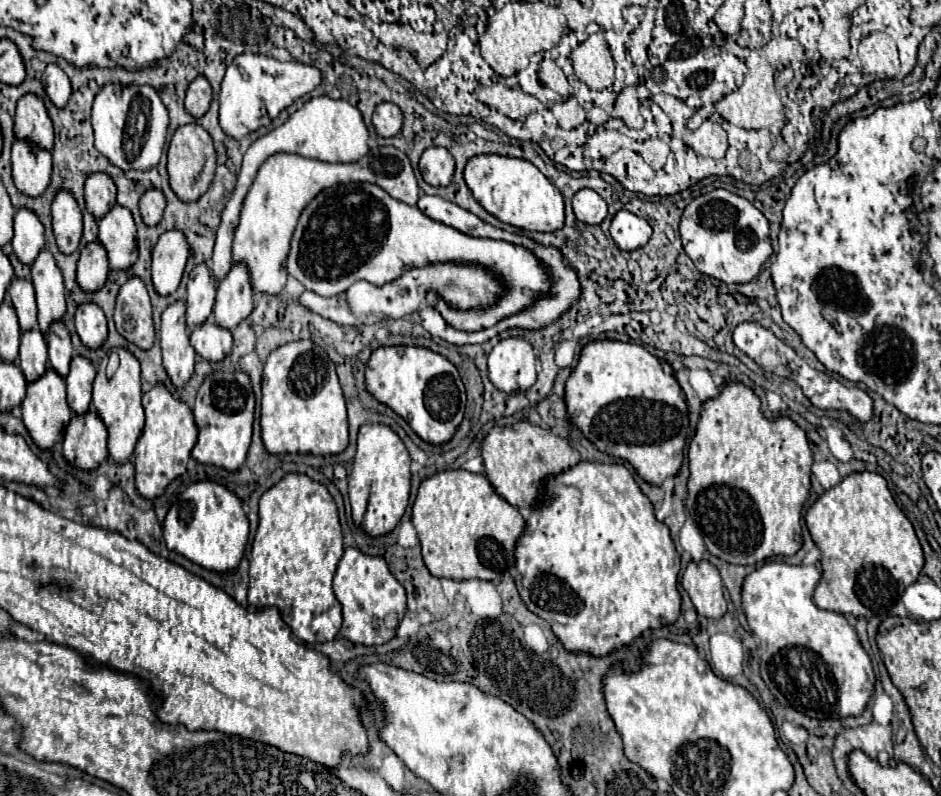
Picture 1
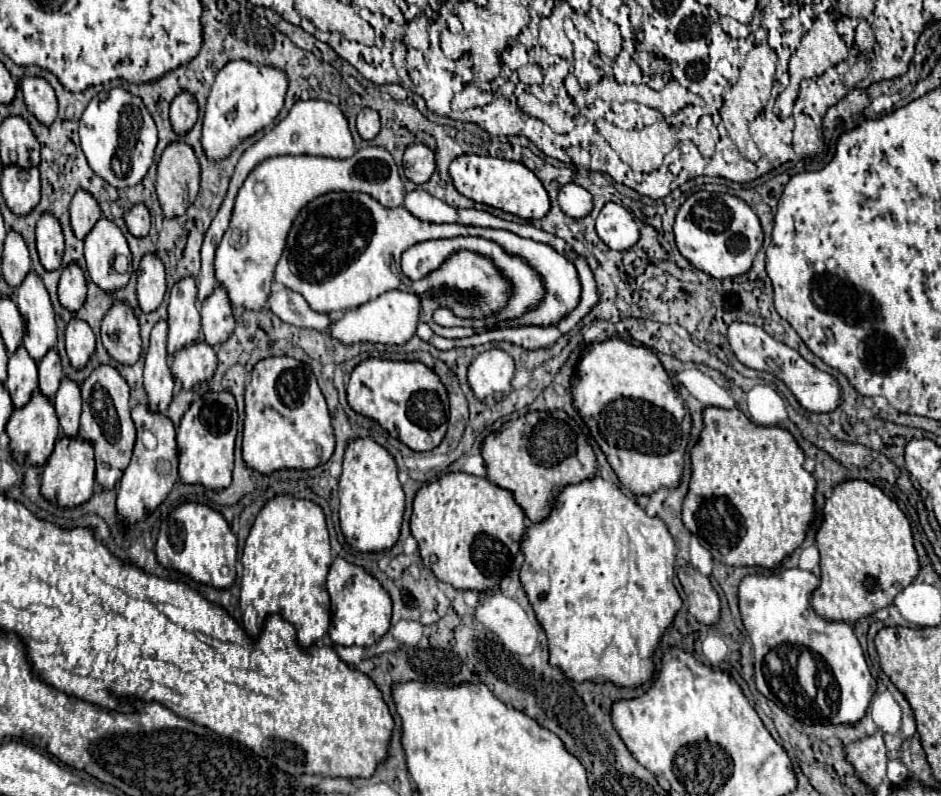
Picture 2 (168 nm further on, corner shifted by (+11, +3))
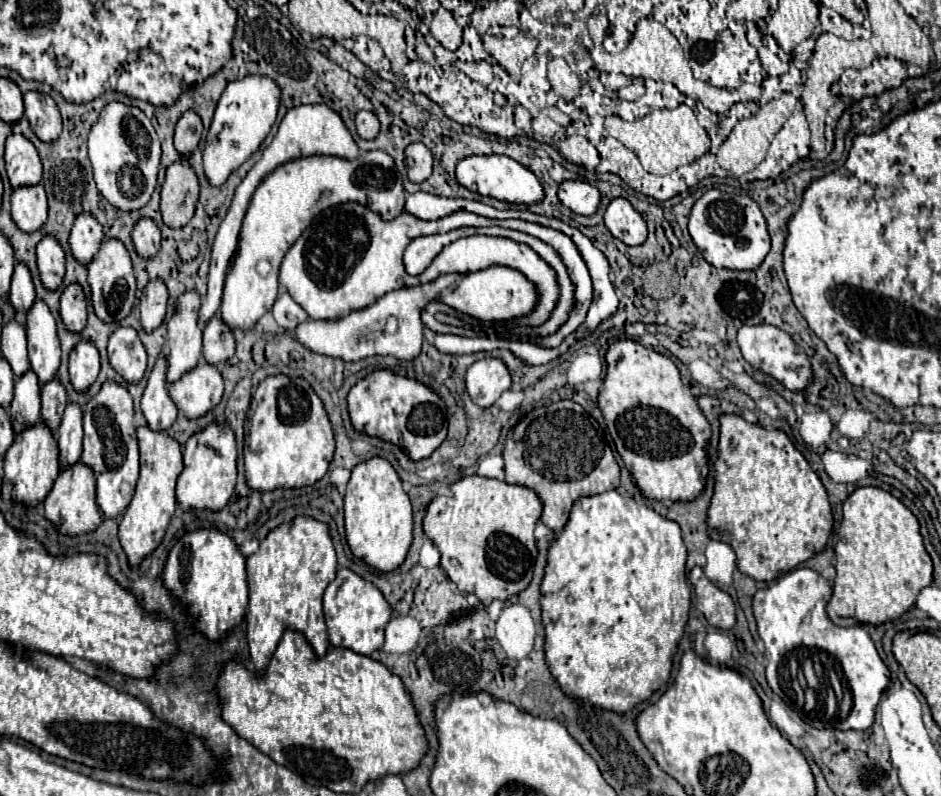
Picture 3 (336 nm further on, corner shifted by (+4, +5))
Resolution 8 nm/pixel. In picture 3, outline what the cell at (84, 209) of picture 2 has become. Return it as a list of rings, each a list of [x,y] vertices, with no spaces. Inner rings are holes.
[[[88,212],[78,214],[70,234],[70,248],[74,258],[82,264],[88,264],[98,252],[102,240],[104,240],[104,230],[102,224],[96,220],[96,216]]]

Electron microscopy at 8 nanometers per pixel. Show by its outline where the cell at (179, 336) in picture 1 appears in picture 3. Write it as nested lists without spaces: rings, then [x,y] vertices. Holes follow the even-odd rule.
[[[164,354],[158,356],[158,360],[150,372],[150,378],[148,378],[148,384],[146,384],[146,390],[142,396],[142,412],[144,412],[148,426],[158,432],[168,430],[172,426],[172,422],[176,420],[176,404],[172,402],[172,398],[168,394],[166,356]]]

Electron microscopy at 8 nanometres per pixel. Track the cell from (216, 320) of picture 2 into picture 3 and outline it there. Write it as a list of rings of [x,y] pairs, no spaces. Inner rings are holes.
[[[214,316],[206,328],[204,328],[204,358],[206,362],[220,364],[226,362],[236,350],[236,338],[232,330],[218,318]]]

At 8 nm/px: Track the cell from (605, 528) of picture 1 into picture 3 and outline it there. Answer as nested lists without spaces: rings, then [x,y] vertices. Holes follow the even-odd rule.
[[[608,490],[594,496],[582,496],[574,502],[570,510],[570,518],[564,524],[560,532],[554,534],[554,540],[548,548],[548,560],[546,560],[546,572],[540,584],[540,604],[542,604],[542,622],[546,628],[546,662],[552,672],[552,676],[558,680],[560,688],[572,696],[572,698],[584,698],[592,702],[594,706],[616,710],[616,712],[628,712],[636,704],[648,700],[660,686],[664,686],[670,680],[670,668],[672,668],[672,656],[678,648],[678,642],[684,634],[686,622],[688,622],[688,610],[690,610],[690,586],[686,582],[686,546],[682,539],[680,526],[676,522],[660,516],[654,512],[652,506],[636,504],[632,498],[620,496],[616,490]]]

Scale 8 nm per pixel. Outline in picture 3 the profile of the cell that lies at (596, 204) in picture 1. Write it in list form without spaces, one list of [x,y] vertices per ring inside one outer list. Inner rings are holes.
[[[566,180],[558,190],[560,202],[576,214],[592,216],[600,206],[600,192],[592,184],[580,180]]]

